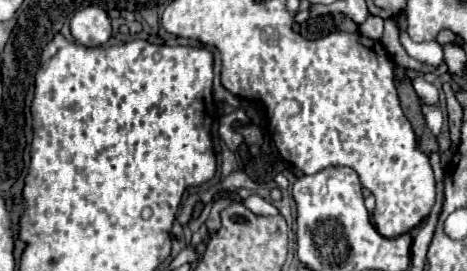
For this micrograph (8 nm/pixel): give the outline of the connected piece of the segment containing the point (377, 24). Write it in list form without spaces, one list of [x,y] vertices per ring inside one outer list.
[[[368,16],[364,24],[360,24],[360,34],[372,38],[372,40],[380,40],[384,32],[384,20],[380,16]]]

